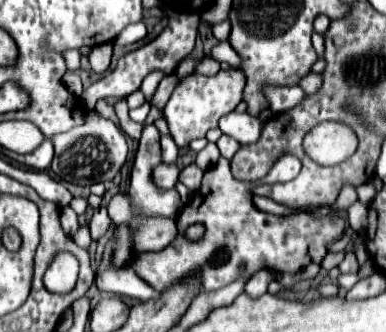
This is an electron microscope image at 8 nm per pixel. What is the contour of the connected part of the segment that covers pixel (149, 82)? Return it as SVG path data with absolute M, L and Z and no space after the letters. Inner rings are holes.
M153 71L149 73L140 86L140 90L144 94L146 101L150 102L158 84L164 78L164 73L161 71Z

